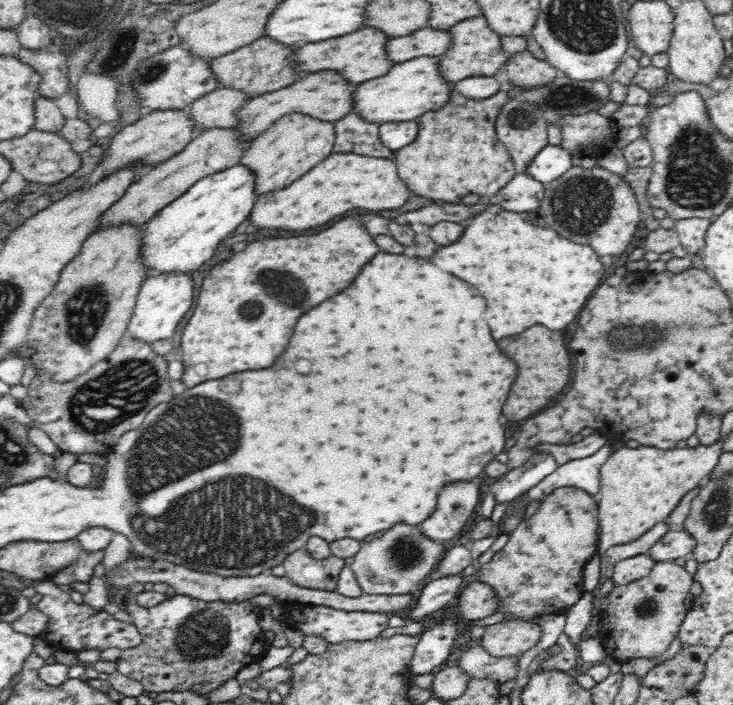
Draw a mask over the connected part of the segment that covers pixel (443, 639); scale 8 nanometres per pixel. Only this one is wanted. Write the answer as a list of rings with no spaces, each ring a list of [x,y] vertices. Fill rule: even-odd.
[[[444,620],[434,628],[426,629],[419,637],[414,656],[410,660],[409,672],[412,674],[428,674],[432,668],[440,666],[456,640],[456,622]]]

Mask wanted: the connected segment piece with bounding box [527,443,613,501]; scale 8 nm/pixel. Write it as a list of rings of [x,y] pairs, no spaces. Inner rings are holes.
[[[606,443],[593,456],[558,465],[552,474],[545,476],[529,490],[527,498],[542,501],[551,492],[562,487],[576,487],[595,496],[600,490],[599,470],[612,454],[610,446]]]

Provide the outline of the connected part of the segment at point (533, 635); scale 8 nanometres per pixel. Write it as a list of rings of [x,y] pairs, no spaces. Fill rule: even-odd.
[[[503,620],[485,628],[481,645],[495,657],[519,657],[538,644],[541,634],[535,621]]]

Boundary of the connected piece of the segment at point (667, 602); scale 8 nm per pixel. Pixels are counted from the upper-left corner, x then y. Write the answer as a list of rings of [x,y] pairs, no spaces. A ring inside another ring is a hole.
[[[656,561],[649,575],[627,585],[618,585],[609,595],[608,609],[600,613],[599,639],[605,652],[623,662],[631,658],[659,657],[678,636],[688,612],[684,605],[694,579],[674,561]]]

